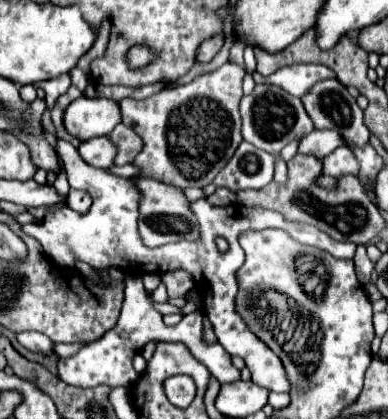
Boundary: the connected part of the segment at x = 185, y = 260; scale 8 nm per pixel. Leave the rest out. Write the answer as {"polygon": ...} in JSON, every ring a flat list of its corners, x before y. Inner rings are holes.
{"polygon":[[59,140,57,152,65,162,67,178,71,188,87,190,93,196,93,206,87,214,73,212,69,206,49,210,43,216,43,226,37,224,23,224,21,230,39,240,47,256,51,256,59,266,73,268,75,260,87,262,95,270,105,268,119,268,127,274,163,274,169,270,187,270,195,286,199,288,199,294,203,296,205,304,205,316,215,328,215,336,223,348,231,356,241,356,251,370,251,380,263,388,269,388,273,392,291,392,291,384,287,380,285,368,281,360,267,348,257,336,249,332,249,328,243,324,241,316,235,312,235,299,238,292,236,272,245,260,245,254,238,243,237,232,245,230,265,230,265,228,281,228,289,232,295,240,301,244,311,244,319,250,325,250,333,254,335,258,353,258,355,244,351,242,337,242,331,240,323,230,307,224,287,221,280,213,263,208,247,208,243,204,231,204,225,208,211,206,207,200,191,202,191,208,201,224,201,238,197,242,175,242,159,248,147,248,137,232,137,216,139,216,139,190,125,178,115,176,107,170,89,166,73,148,69,142],[215,238,225,238,229,242,227,252,219,252,215,246]]}

